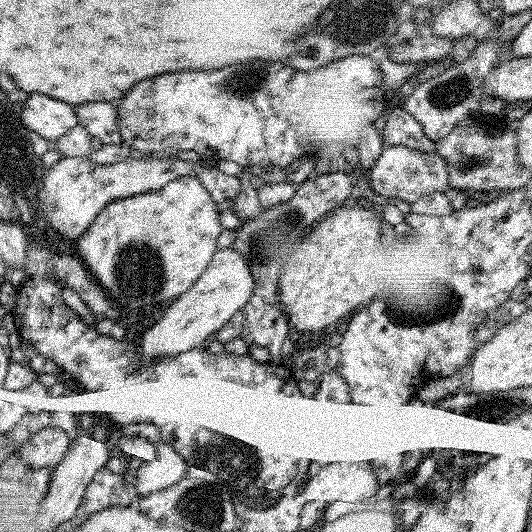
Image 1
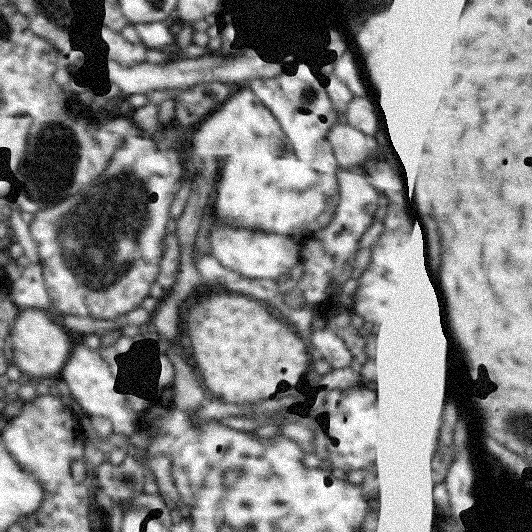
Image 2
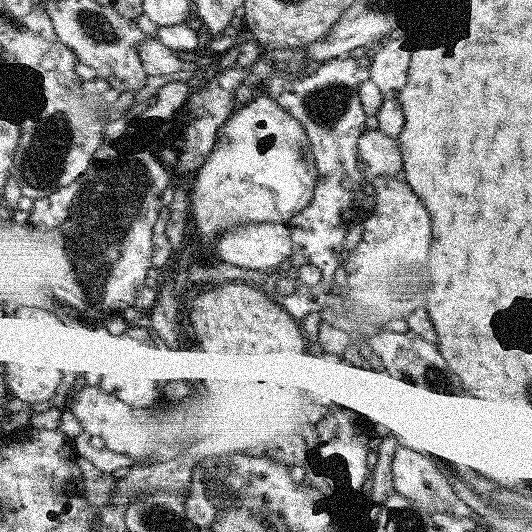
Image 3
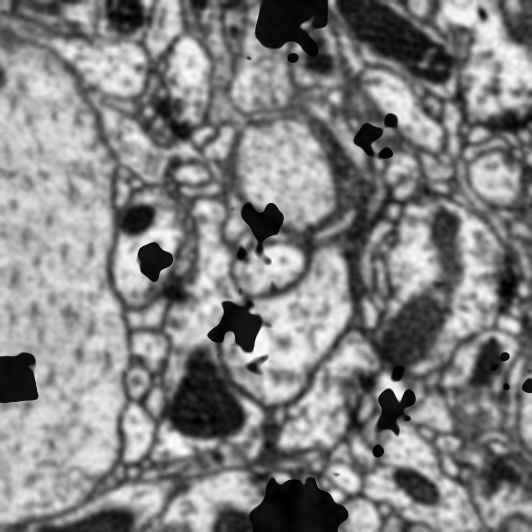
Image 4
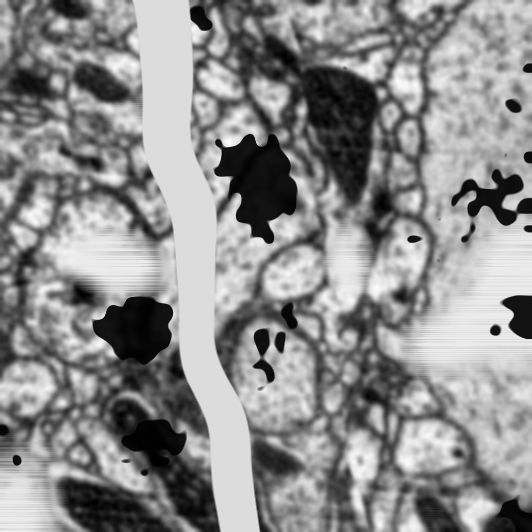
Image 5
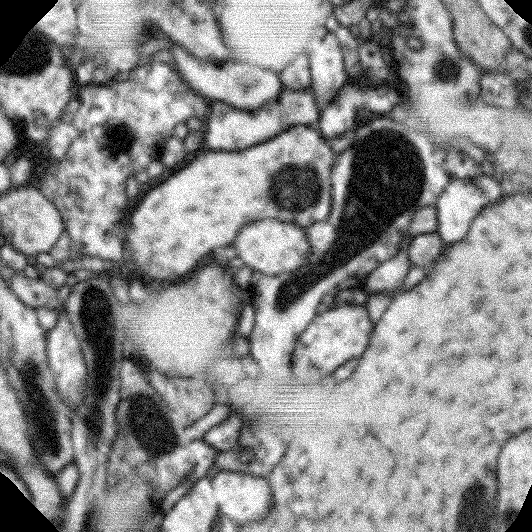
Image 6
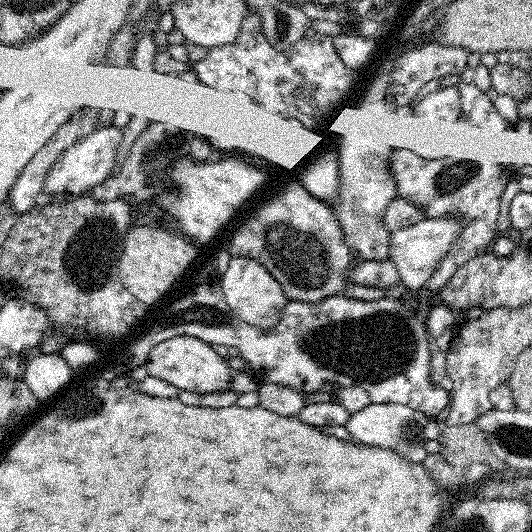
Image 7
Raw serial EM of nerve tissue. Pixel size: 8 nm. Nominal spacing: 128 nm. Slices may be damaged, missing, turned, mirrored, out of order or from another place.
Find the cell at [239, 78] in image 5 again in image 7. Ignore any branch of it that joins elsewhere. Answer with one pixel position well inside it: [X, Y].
[414, 253]

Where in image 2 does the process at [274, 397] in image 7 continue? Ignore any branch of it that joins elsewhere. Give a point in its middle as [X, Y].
[352, 146]

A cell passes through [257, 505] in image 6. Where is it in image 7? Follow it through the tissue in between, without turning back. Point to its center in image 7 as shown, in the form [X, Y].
[48, 379]

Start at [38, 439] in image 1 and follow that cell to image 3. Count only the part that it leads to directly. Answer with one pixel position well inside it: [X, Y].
[158, 60]

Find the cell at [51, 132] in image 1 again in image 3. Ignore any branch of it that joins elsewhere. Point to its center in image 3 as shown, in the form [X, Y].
[390, 66]

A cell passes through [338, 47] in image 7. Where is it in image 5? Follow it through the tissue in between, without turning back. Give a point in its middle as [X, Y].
[38, 208]

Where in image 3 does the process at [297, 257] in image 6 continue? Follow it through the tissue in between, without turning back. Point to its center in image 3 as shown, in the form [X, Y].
[255, 245]

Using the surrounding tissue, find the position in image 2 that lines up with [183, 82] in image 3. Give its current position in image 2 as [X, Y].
[164, 85]

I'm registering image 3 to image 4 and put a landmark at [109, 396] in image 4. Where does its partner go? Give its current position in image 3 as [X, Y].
[423, 110]

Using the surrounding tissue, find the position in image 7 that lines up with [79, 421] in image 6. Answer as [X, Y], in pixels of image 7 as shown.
[62, 186]

